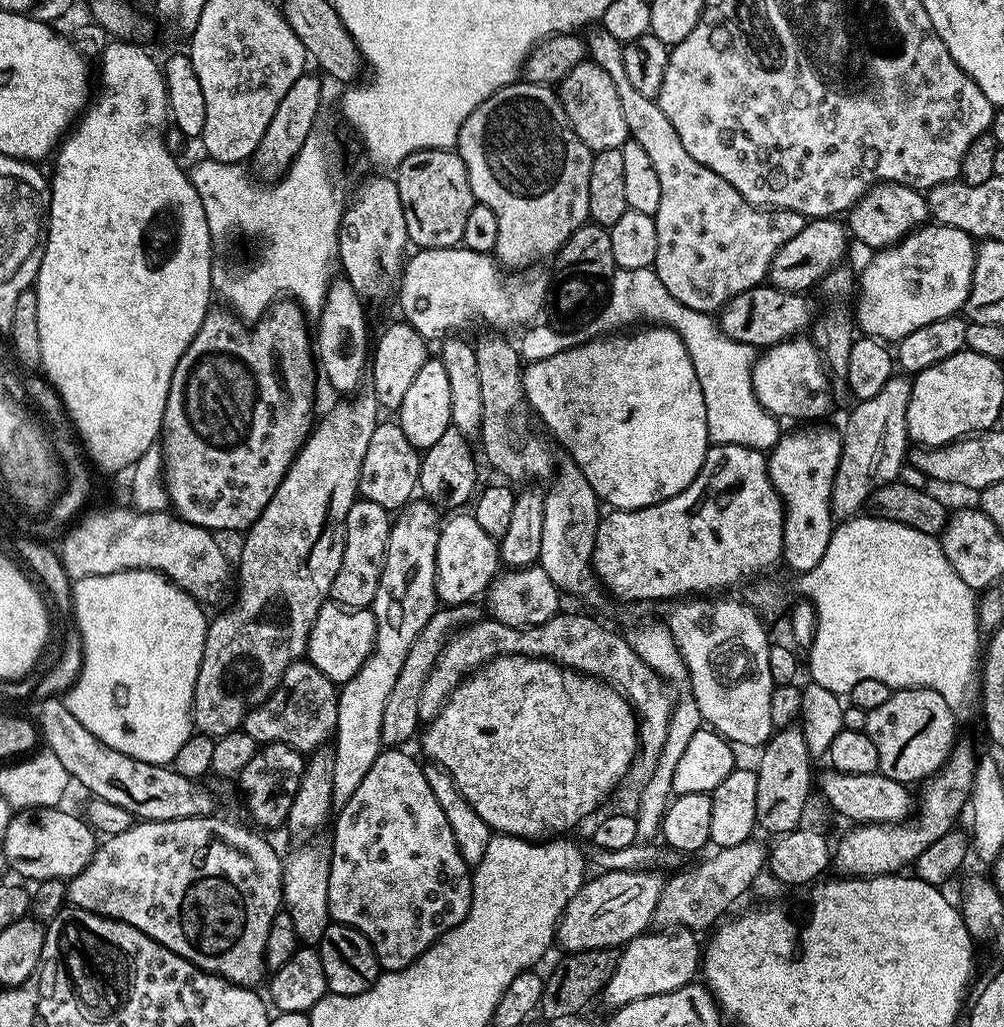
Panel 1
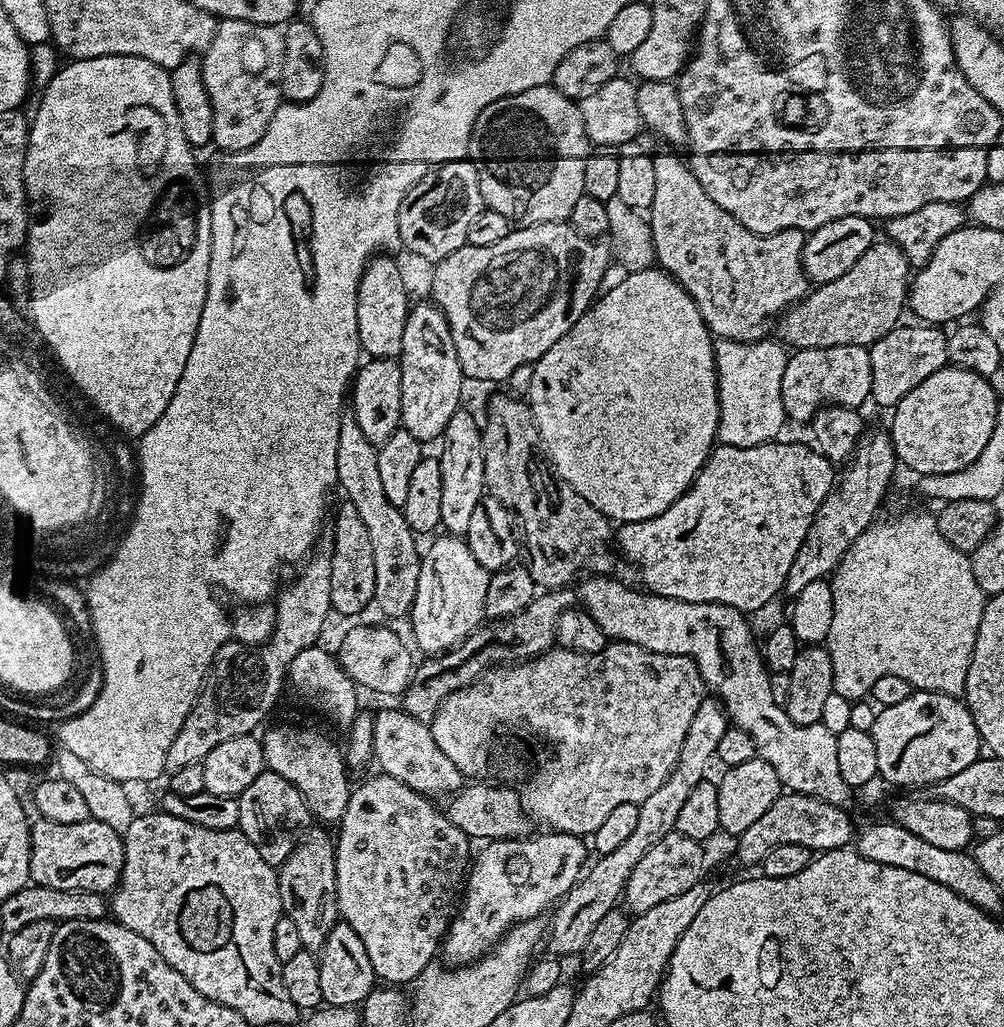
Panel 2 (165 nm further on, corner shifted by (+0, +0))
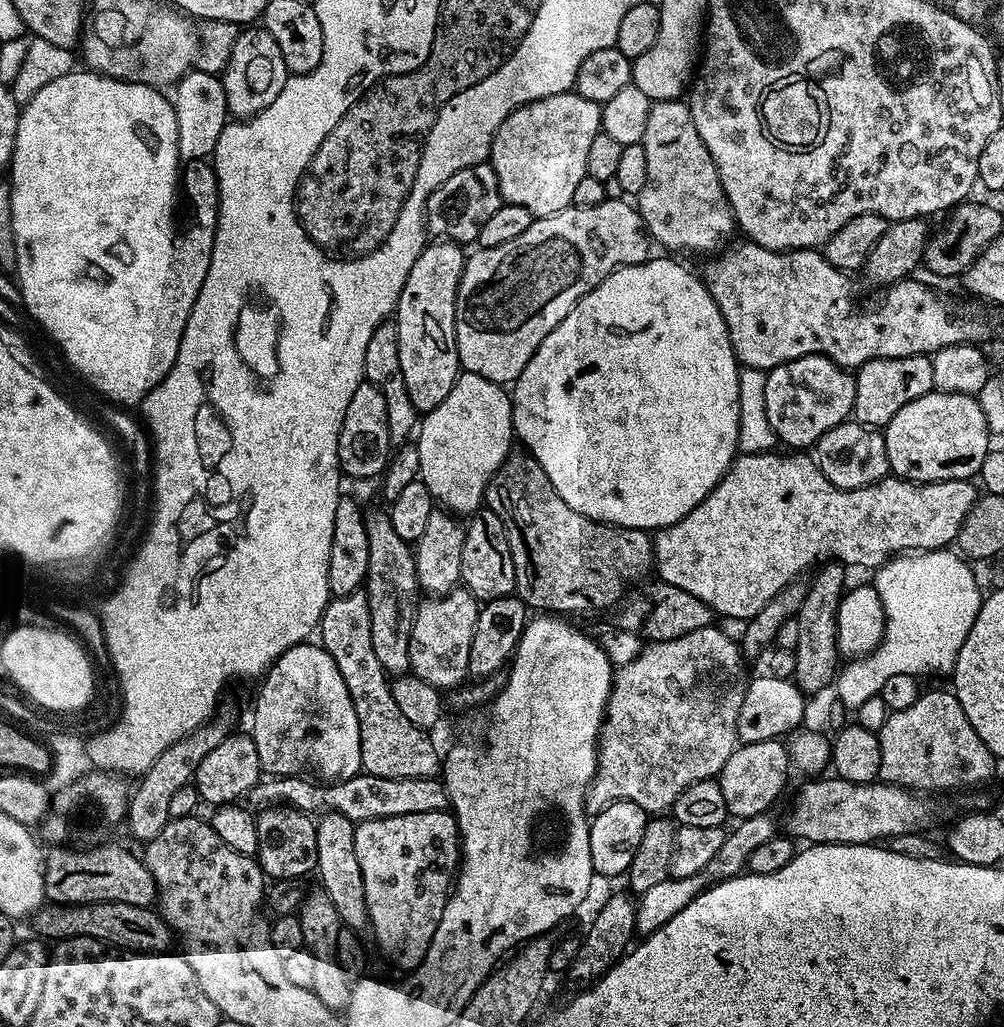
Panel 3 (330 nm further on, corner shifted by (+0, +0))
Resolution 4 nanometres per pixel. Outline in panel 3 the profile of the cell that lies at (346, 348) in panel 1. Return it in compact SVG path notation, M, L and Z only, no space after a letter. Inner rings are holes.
M369 511L364 521L366 539L370 542L370 566L366 581L370 606L370 642L374 642L374 655L378 662L382 662L385 672L404 674L410 668L410 638L416 610L422 603L420 583L416 577L416 554L413 545L394 531L391 515L387 511Z

